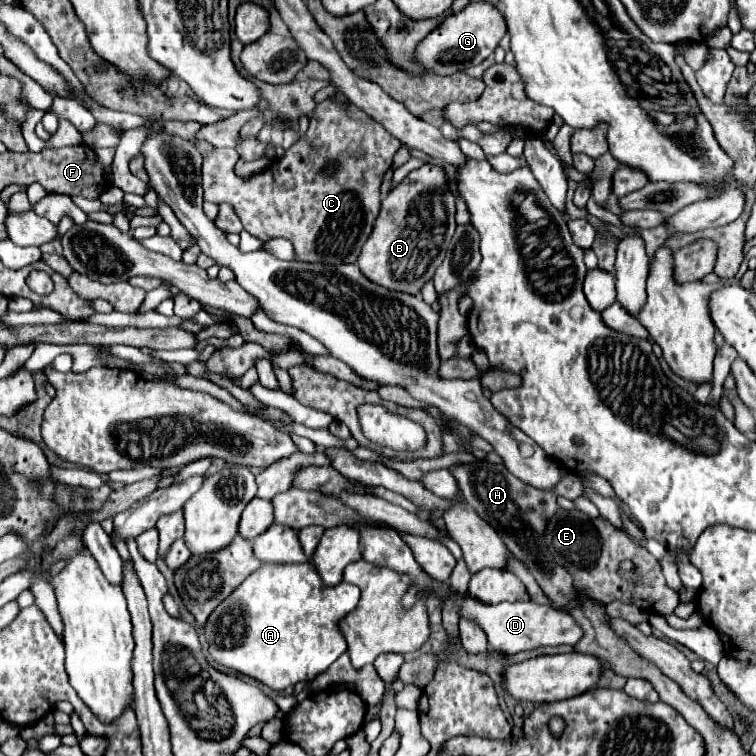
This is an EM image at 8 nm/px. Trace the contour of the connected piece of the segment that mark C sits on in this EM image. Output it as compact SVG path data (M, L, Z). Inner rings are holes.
M336 92L334 98L328 98L316 106L306 134L292 144L282 158L272 160L266 172L258 172L248 178L236 176L234 166L239 154L233 148L216 148L206 154L202 164L204 202L232 204L244 224L244 230L260 240L268 240L272 236L288 238L294 244L294 254L300 262L322 262L334 266L350 264L358 260L360 250L374 228L380 212L380 186L386 170L392 166L392 156L400 146L400 140L396 140L382 124L370 118L364 110L356 108L348 98L344 98L344 94ZM330 160L336 160L340 170L334 176L324 176L322 168Z

